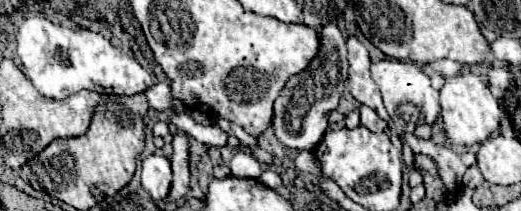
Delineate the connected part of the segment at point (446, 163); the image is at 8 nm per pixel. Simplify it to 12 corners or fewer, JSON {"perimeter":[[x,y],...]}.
{"perimeter":[[404,133],[414,153],[436,161],[448,189],[462,185],[466,167],[456,151]]}

